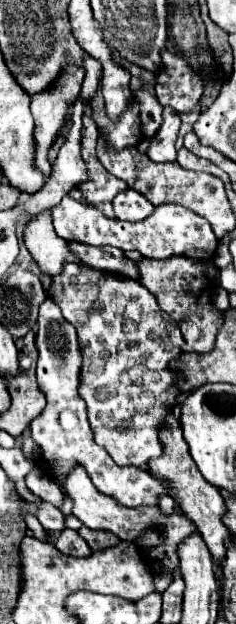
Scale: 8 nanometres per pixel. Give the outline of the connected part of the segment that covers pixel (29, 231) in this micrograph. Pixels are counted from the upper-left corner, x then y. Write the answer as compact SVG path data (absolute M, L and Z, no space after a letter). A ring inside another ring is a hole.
M50 209L28 217L24 227L24 245L38 263L40 271L50 279L60 275L66 263L82 263L80 257L70 251L68 243L56 235Z

